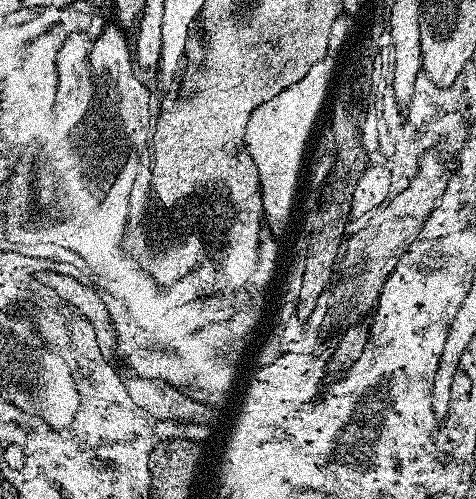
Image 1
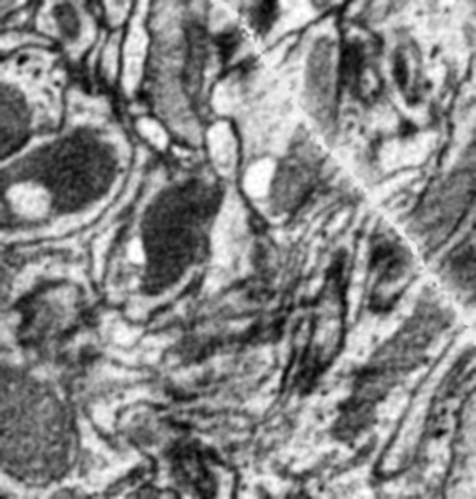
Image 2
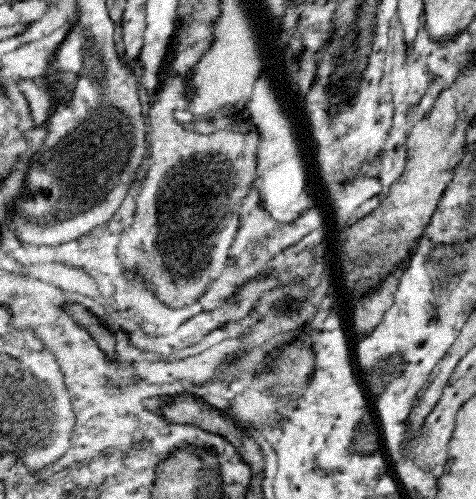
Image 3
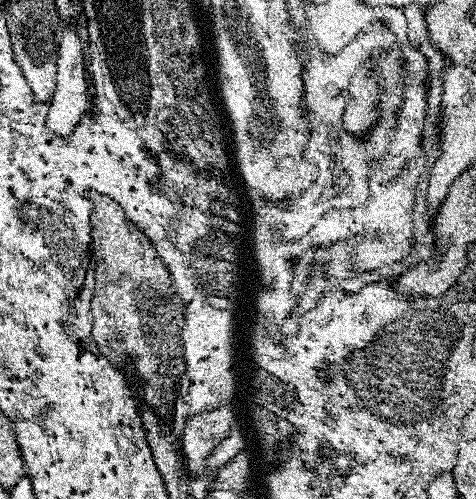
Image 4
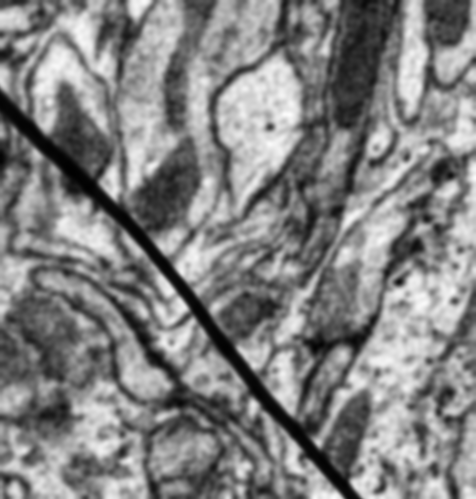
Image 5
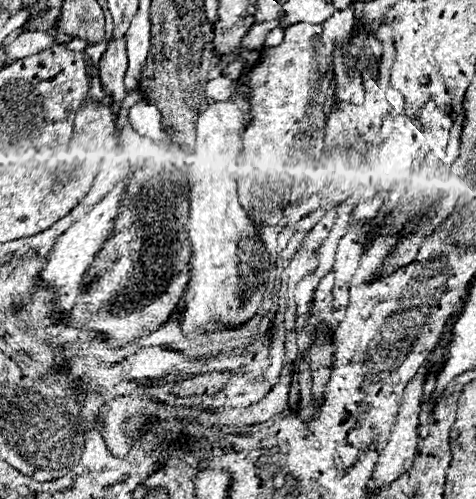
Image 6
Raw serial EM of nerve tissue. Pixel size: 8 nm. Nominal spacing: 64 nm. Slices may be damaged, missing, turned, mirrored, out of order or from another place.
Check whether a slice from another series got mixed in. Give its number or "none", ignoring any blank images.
none

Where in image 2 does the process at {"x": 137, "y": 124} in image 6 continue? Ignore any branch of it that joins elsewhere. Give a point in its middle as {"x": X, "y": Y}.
{"x": 151, "y": 133}

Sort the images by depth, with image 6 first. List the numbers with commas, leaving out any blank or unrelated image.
6, 2, 3, 1, 5, 4

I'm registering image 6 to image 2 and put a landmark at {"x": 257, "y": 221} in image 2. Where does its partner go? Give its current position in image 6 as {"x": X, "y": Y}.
{"x": 240, "y": 210}

